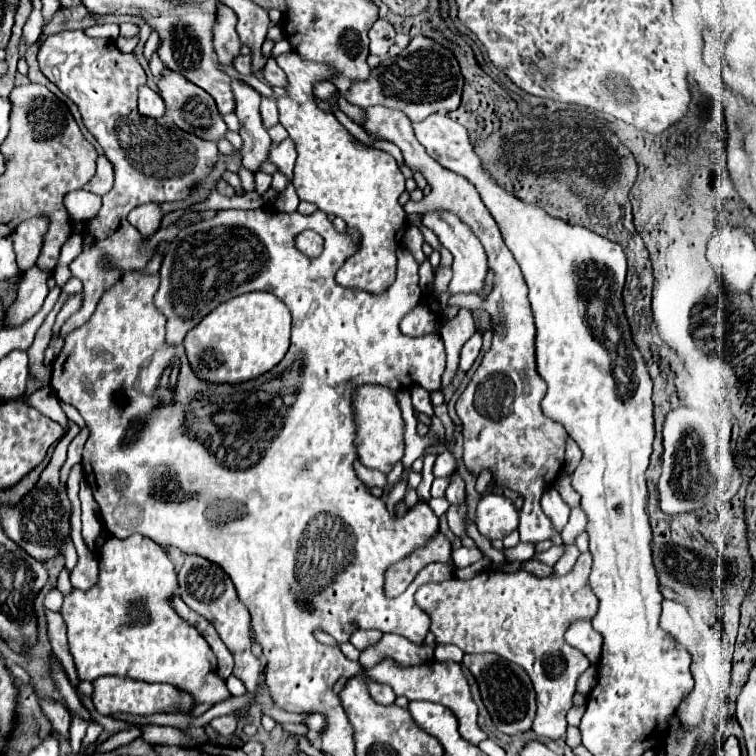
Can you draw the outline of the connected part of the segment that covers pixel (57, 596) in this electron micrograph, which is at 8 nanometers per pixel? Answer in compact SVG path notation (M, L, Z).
M52 589L46 597L44 597L44 607L46 609L50 609L50 611L60 611L60 607L62 607L62 593L58 591L58 589Z

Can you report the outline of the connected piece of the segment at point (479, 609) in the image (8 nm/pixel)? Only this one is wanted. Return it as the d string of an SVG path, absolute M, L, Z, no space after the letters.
M582 553L576 561L576 565L572 567L570 573L558 577L558 575L550 575L550 577L536 577L532 573L528 573L526 569L520 569L518 573L498 573L498 571L484 571L480 575L476 575L474 579L462 581L462 579L448 579L444 583L428 583L422 585L416 591L416 605L428 613L428 617L432 619L432 627L430 631L436 637L436 645L458 645L464 653L498 653L500 657L520 665L536 691L536 717L532 723L532 731L538 737L548 737L548 739L560 739L566 733L566 711L572 707L572 695L576 691L576 681L580 677L580 673L584 673L590 663L586 659L586 655L582 651L578 651L576 647L568 645L564 641L564 633L566 629L578 619L576 615L596 615L598 611L598 599L594 597L594 593L588 587L588 575L590 575L590 567L592 567L592 557L590 553Z

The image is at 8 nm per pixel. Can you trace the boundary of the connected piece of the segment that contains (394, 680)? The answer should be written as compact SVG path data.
M446 661L446 663L432 663L432 665L414 665L414 667L386 667L386 671L368 671L368 677L380 683L386 683L394 689L396 695L404 695L410 701L418 699L418 701L432 701L432 703L440 703L444 707L448 707L456 717L458 717L458 731L464 739L468 739L470 743L478 745L480 741L488 739L488 735L478 727L476 717L478 717L478 707L472 701L470 689L468 689L468 681L460 669L458 663Z

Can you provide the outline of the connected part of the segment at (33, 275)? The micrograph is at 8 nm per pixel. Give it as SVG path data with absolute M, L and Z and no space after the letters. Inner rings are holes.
M36 265L24 273L24 279L18 287L18 297L6 309L4 327L18 327L40 311L40 307L48 295L46 279L48 279L48 273L40 271Z

